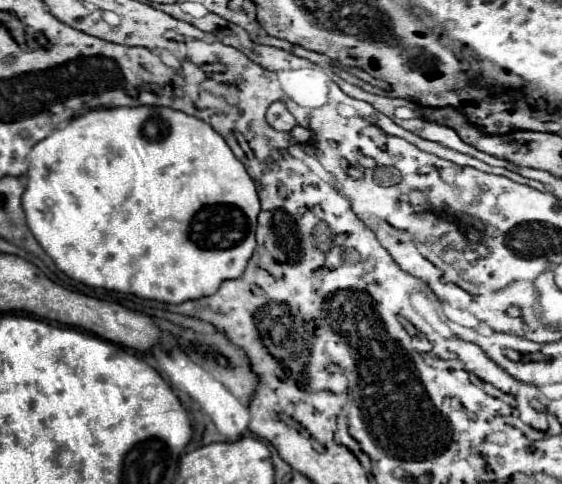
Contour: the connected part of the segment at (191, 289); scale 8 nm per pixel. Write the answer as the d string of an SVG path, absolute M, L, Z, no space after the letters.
M116 106L106 110L88 110L52 130L50 136L46 136L44 140L36 142L28 154L28 164L28 184L22 194L26 224L34 238L38 238L38 244L44 248L44 252L54 260L58 270L86 286L134 294L138 298L156 300L164 304L182 304L186 300L212 296L224 280L240 278L256 248L254 232L256 216L260 212L256 184L248 176L244 164L232 154L226 140L210 124L196 116L188 116L166 106Z

